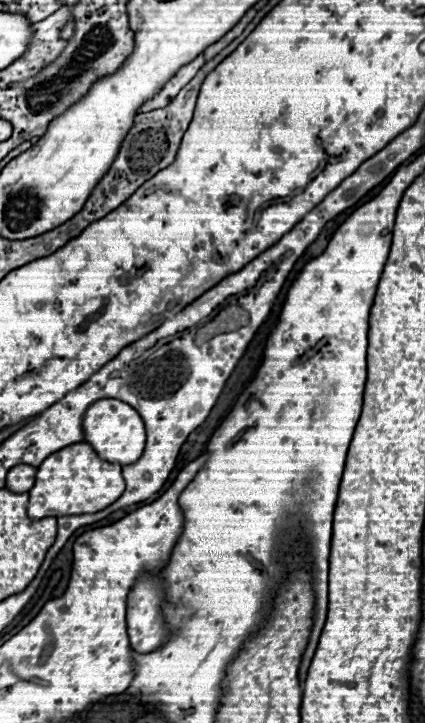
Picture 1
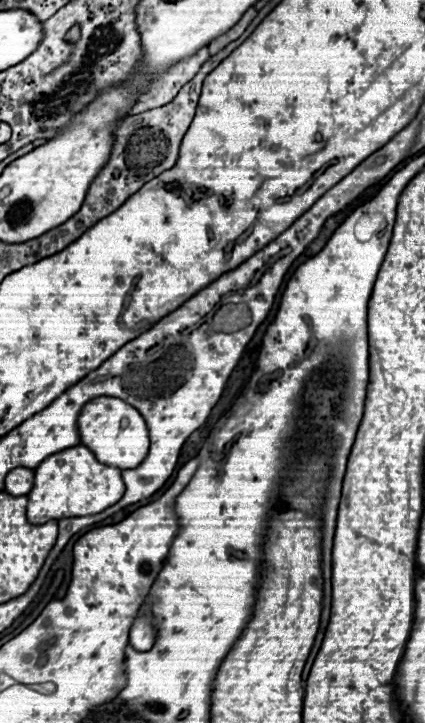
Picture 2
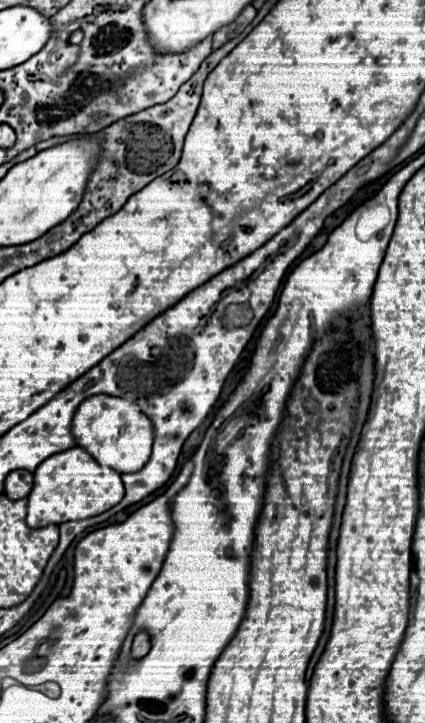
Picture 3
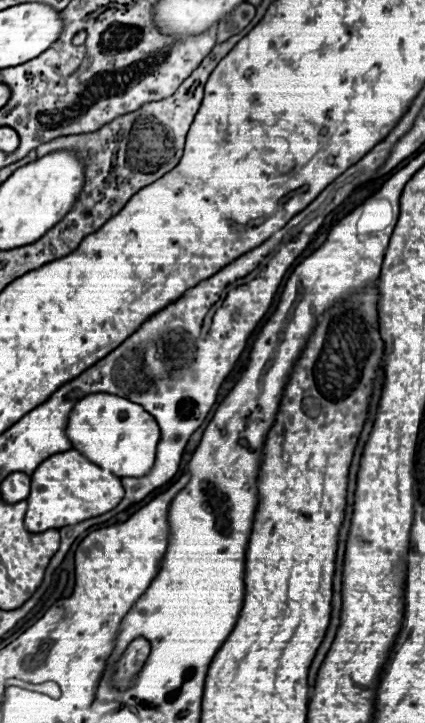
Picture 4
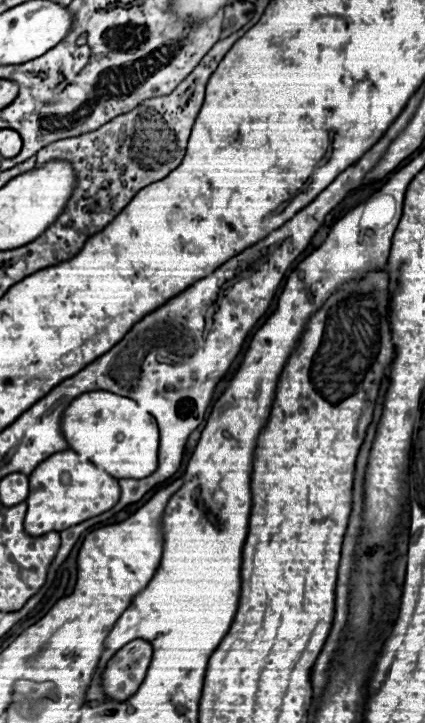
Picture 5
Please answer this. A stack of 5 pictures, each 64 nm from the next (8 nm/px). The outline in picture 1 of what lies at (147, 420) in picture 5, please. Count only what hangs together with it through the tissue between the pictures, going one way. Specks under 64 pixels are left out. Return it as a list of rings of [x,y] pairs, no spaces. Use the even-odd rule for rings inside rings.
[[[106,398],[100,402],[94,402],[86,416],[84,416],[84,434],[86,440],[96,446],[96,452],[104,456],[104,460],[120,460],[120,464],[132,464],[136,462],[146,446],[146,430],[140,414],[126,402],[120,402],[116,398]]]

